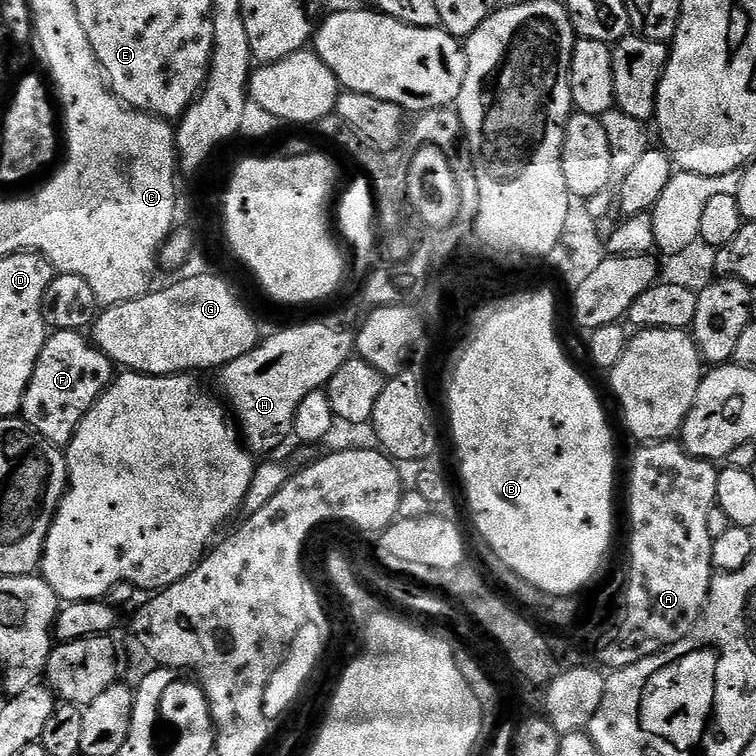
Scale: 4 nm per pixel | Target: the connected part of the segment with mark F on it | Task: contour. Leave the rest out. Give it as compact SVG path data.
M53 331L44 341L34 374L24 395L22 419L29 429L51 444L66 446L74 438L82 418L112 384L114 365L83 331Z

